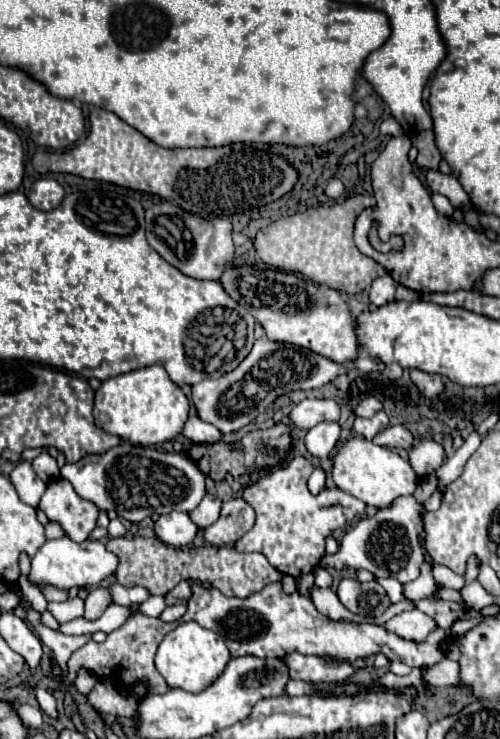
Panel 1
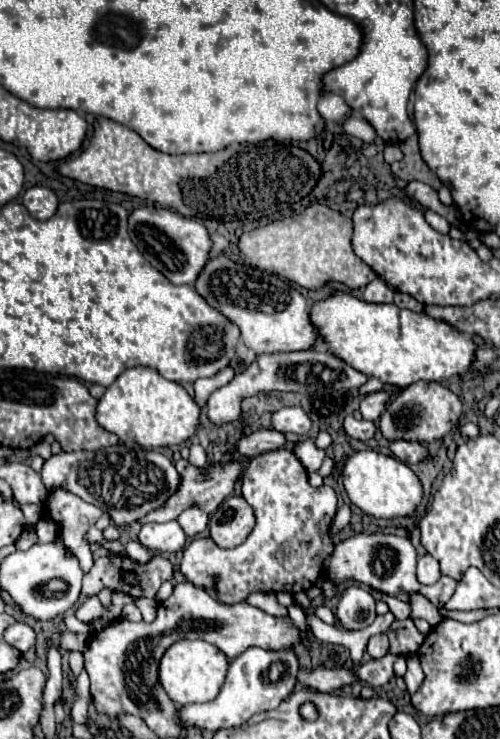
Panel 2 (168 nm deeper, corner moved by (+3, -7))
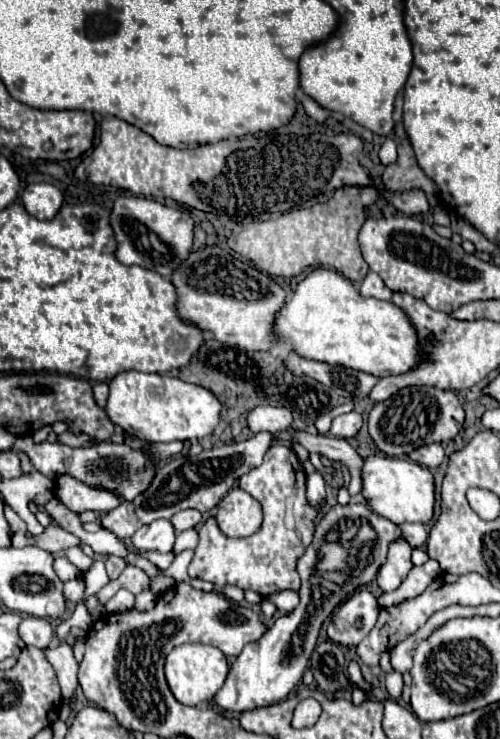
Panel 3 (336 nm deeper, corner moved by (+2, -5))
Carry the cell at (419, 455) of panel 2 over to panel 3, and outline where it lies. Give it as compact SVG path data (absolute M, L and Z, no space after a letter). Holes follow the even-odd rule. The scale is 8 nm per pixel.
M427 444L427 446L421 446L415 452L411 452L409 458L421 466L437 468L445 458L445 450L441 444Z

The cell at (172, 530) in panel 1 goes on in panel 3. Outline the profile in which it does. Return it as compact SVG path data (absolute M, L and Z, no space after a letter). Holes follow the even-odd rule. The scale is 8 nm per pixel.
M153 520L151 524L145 524L135 532L131 542L141 552L171 552L175 544L175 528L171 520Z

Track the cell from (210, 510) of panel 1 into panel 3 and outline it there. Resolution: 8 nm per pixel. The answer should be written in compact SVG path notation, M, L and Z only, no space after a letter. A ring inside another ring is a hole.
M181 510L181 512L177 512L177 514L171 518L171 522L173 522L175 530L183 532L183 530L195 528L195 526L201 522L201 518L203 518L201 512L195 512L195 510Z

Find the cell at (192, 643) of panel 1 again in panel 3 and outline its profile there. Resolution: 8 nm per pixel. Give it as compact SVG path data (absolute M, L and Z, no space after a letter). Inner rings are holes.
M181 644L173 648L165 660L165 676L173 696L187 706L199 706L201 702L209 702L217 690L223 686L227 678L229 666L223 652L209 644Z

